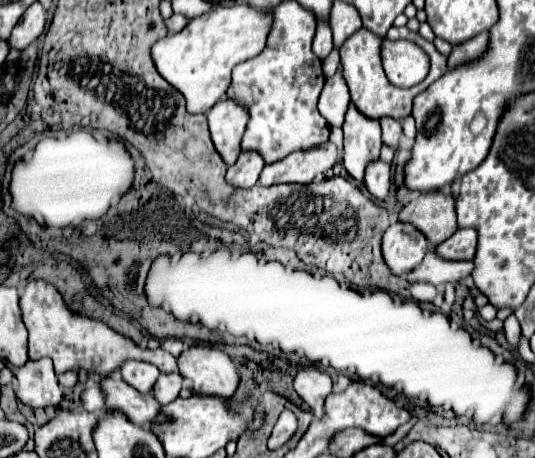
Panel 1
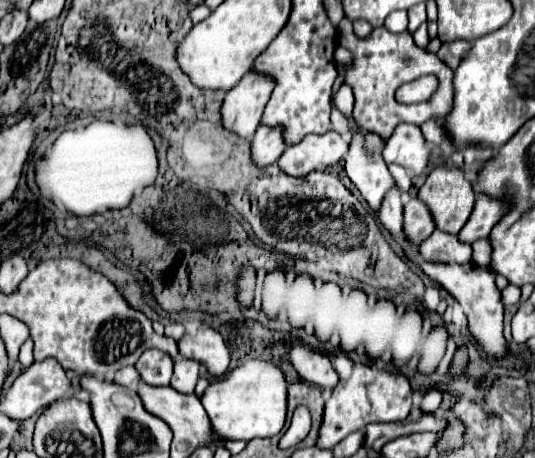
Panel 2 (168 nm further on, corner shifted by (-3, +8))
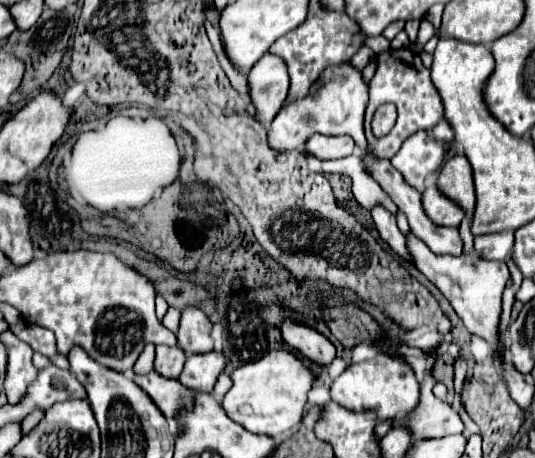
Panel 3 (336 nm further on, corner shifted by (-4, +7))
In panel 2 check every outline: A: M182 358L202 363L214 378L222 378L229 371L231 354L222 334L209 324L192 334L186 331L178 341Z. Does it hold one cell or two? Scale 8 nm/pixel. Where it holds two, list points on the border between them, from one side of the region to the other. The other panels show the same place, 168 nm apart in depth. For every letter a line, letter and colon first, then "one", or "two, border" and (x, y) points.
A: one

